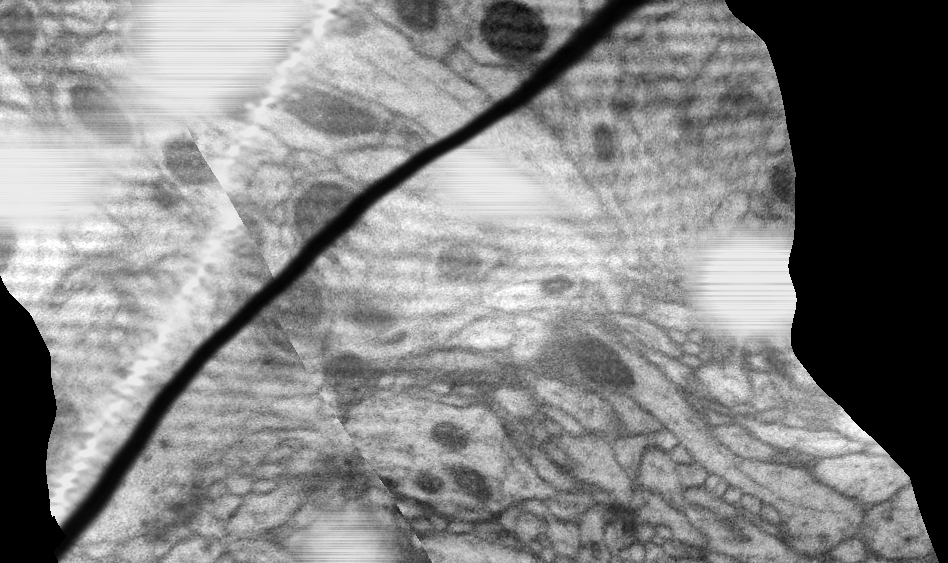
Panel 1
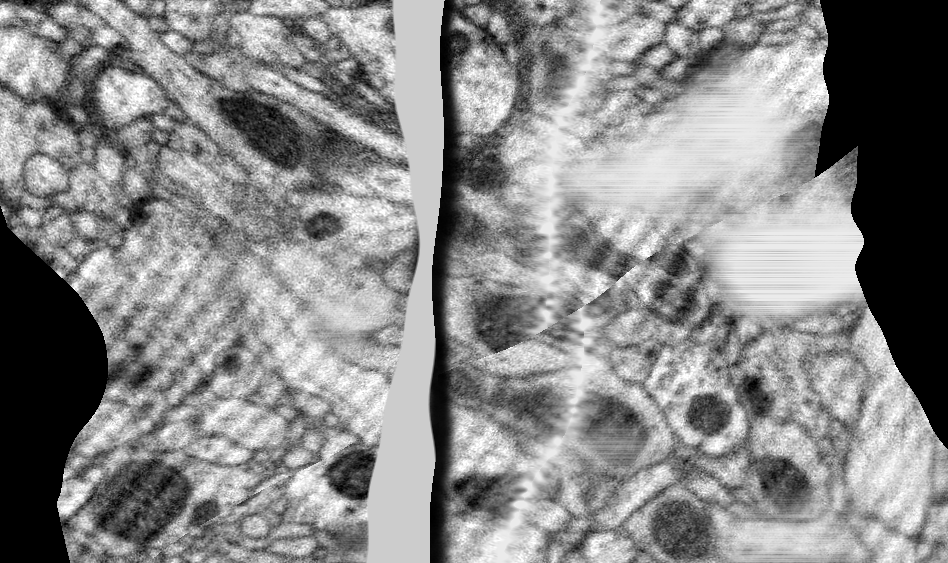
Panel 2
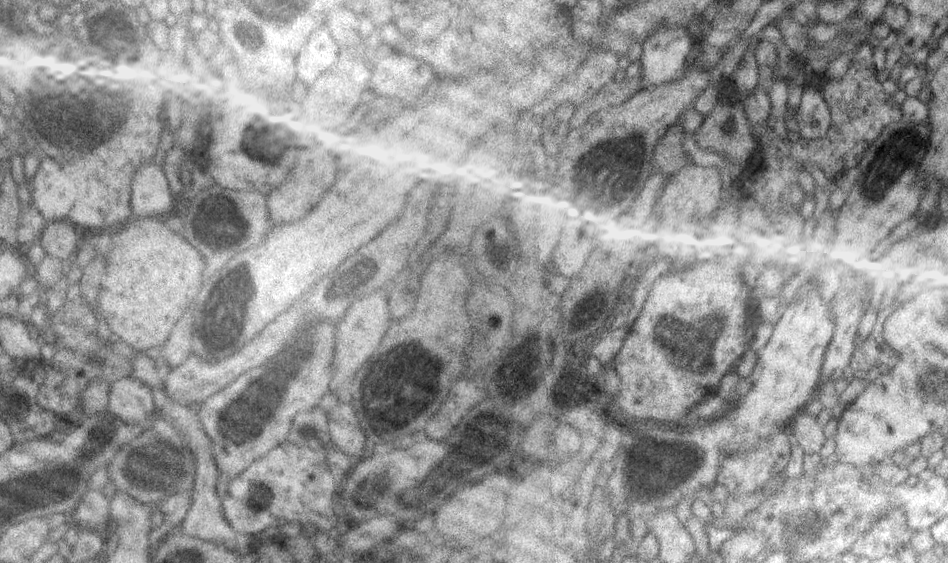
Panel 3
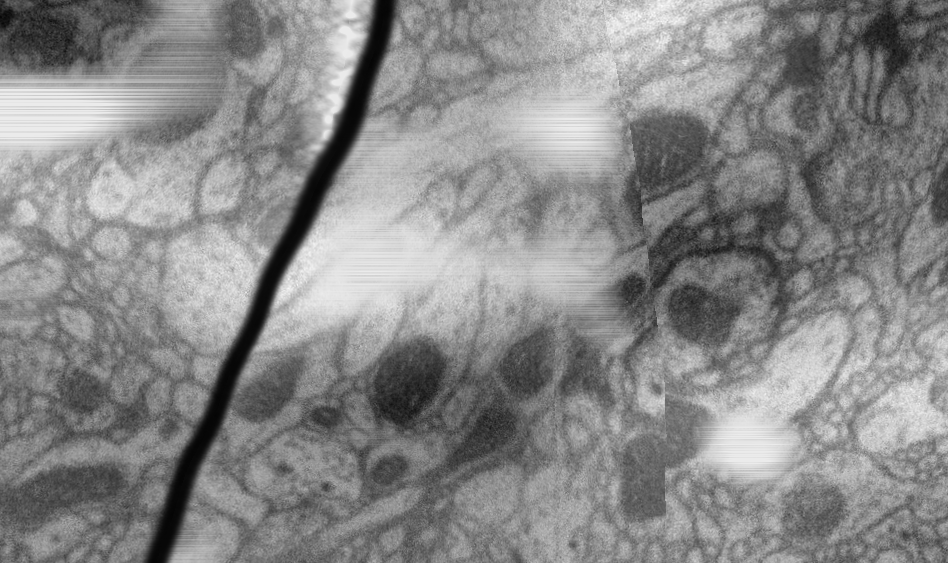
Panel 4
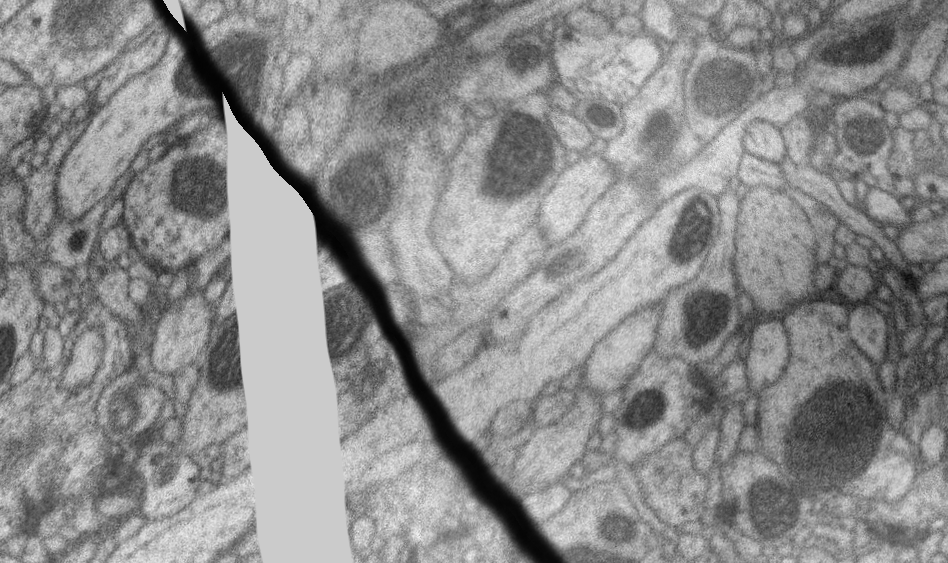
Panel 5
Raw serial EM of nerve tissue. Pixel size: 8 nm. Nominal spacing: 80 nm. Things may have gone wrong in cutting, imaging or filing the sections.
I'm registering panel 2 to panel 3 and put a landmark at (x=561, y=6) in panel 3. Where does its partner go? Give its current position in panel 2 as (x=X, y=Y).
(x=136, y=218)

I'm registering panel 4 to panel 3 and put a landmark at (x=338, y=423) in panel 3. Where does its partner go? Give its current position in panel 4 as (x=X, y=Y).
(x=356, y=408)

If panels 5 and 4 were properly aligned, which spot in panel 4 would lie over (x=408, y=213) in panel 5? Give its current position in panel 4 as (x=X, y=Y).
(x=491, y=349)

